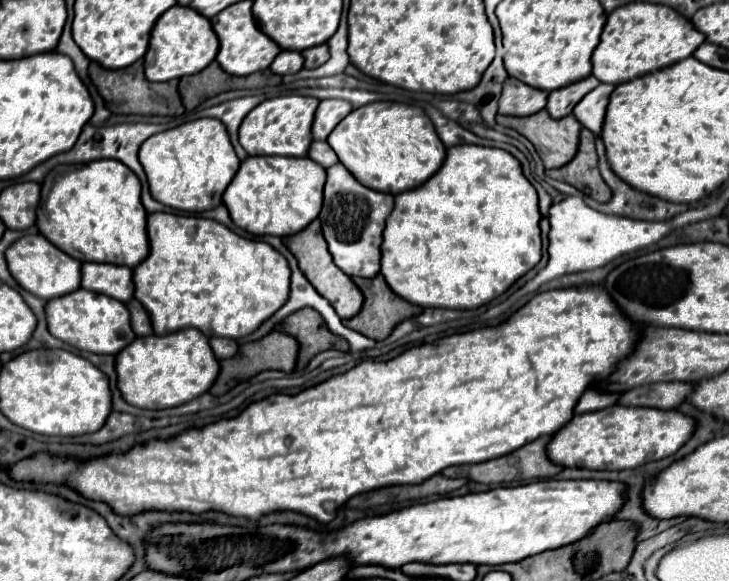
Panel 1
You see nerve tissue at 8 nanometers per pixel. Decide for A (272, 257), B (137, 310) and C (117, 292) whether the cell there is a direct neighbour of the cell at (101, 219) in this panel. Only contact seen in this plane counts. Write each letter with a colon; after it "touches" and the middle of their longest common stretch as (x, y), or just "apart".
A: touches (148, 242)
B: apart
C: touches (109, 263)

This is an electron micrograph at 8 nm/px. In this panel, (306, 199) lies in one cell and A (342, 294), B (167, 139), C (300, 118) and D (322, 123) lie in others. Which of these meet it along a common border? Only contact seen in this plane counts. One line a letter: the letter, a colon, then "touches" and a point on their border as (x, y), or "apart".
A: touches (301, 230)
B: touches (230, 182)
C: touches (278, 155)
D: apart

